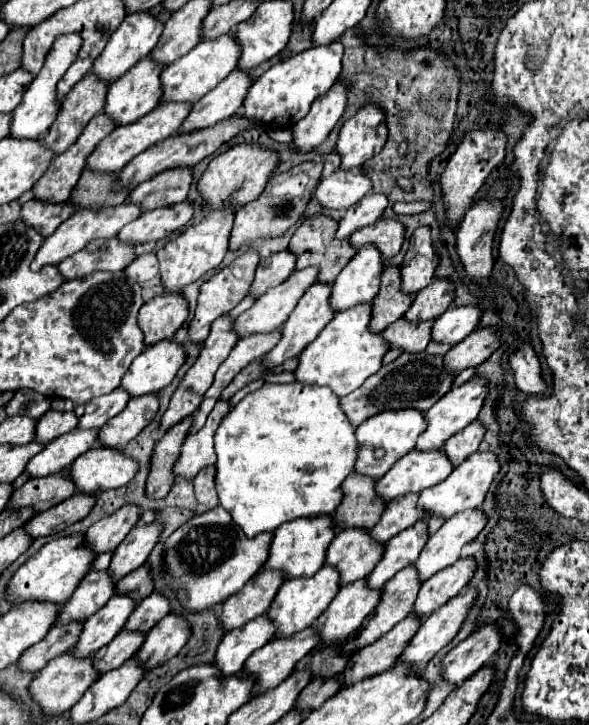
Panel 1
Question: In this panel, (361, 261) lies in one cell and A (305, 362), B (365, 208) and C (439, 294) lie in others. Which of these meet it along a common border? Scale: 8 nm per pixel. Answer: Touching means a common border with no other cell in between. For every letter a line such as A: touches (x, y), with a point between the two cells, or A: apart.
A: touches (352, 307)
B: apart
C: apart

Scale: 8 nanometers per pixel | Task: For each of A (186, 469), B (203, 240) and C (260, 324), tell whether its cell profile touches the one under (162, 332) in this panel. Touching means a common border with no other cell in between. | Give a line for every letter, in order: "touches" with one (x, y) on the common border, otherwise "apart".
A: apart
B: touches (172, 293)
C: apart

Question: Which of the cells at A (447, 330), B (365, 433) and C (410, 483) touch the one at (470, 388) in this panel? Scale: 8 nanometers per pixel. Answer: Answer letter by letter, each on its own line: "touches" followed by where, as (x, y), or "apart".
A: apart
B: touches (421, 431)
C: touches (428, 450)

